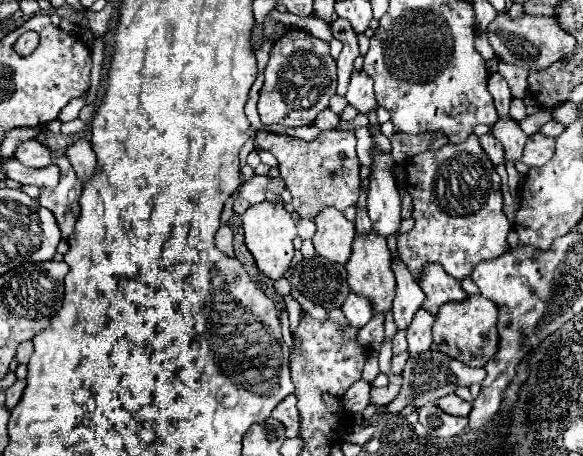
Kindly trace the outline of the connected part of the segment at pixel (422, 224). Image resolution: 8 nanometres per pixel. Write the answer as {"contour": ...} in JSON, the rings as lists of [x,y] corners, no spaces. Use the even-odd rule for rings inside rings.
{"contour":[[[472,134],[462,144],[446,144],[438,150],[428,150],[412,156],[406,164],[406,188],[414,202],[412,218],[416,220],[416,226],[408,234],[398,236],[398,254],[410,266],[410,272],[416,274],[416,278],[420,276],[426,262],[438,262],[450,276],[462,280],[472,274],[478,262],[498,258],[508,250],[506,236],[510,232],[510,222],[502,212],[500,176],[482,150],[476,134]]]}

